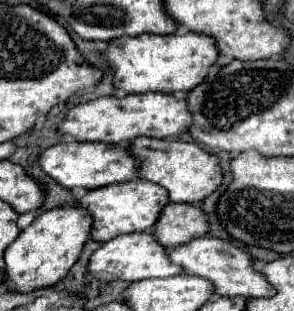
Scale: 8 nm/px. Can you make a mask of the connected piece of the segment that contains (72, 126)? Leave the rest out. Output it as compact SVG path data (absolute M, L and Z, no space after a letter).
M144 94L144 96L104 96L84 104L78 104L68 110L66 118L60 122L58 132L64 138L74 138L76 142L104 142L104 144L128 144L138 136L150 138L168 138L178 136L180 132L188 130L188 108L184 108L184 100L170 96L170 94Z

